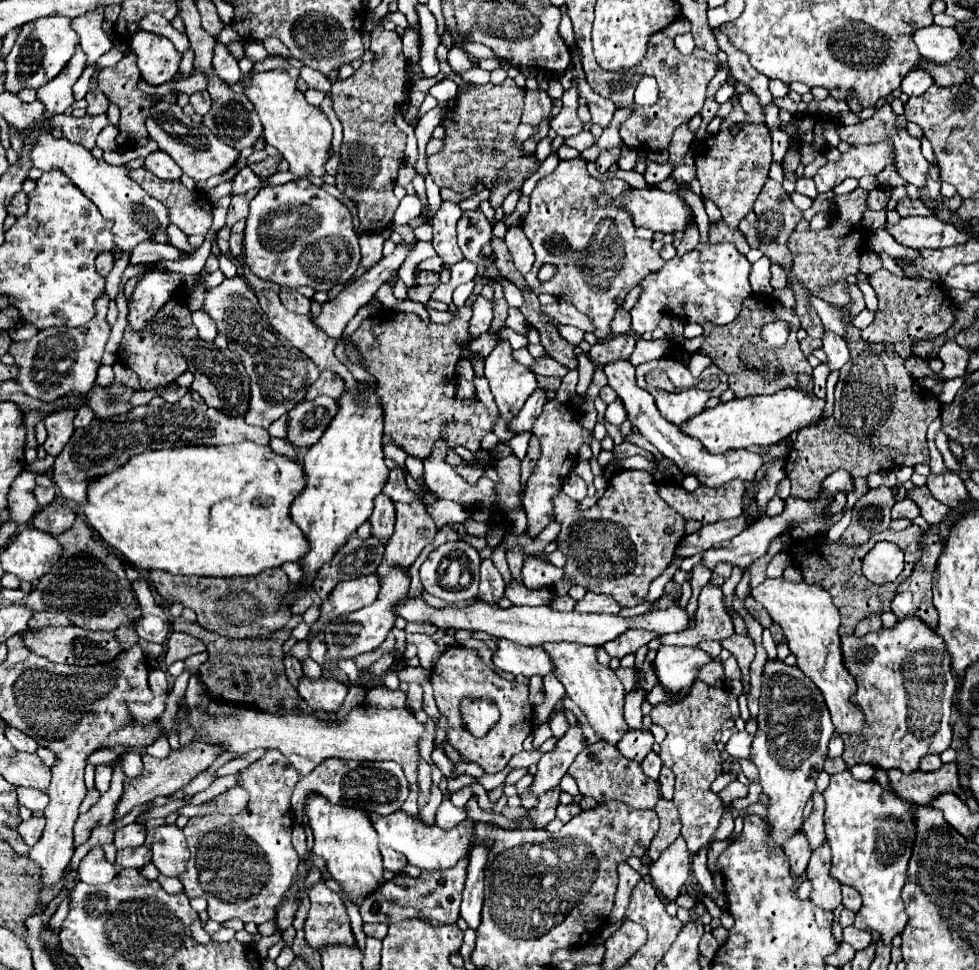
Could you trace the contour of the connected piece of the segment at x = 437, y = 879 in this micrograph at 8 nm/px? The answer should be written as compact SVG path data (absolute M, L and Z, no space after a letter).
M462 860L460 864L444 872L422 872L418 880L410 876L396 876L380 884L380 888L372 892L372 896L366 896L360 902L360 916L364 922L386 922L386 924L394 924L402 918L422 918L432 924L452 924L460 916L458 912L466 880L466 866L468 860Z

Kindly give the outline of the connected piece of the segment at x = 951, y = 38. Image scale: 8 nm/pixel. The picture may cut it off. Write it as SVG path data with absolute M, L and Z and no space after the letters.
M926 26L922 30L914 32L914 42L922 54L922 58L946 64L958 58L962 50L962 38L954 28L942 28L942 26Z

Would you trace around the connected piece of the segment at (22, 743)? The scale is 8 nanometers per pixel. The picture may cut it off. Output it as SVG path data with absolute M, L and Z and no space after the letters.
M6 728L4 734L6 734L6 738L12 742L12 746L14 746L16 750L20 750L20 752L36 752L36 750L38 750L36 740L32 740L32 736L20 732L18 728Z

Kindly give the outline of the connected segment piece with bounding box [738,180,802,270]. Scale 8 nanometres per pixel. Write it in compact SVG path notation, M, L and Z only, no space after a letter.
M768 180L754 204L754 208L750 210L750 214L740 222L740 232L746 236L746 240L750 242L752 248L760 248L764 252L764 256L768 256L772 262L784 266L786 270L790 270L790 250L786 246L786 240L790 238L790 234L794 232L796 224L802 220L802 212L792 204L790 196L784 192L782 184Z

